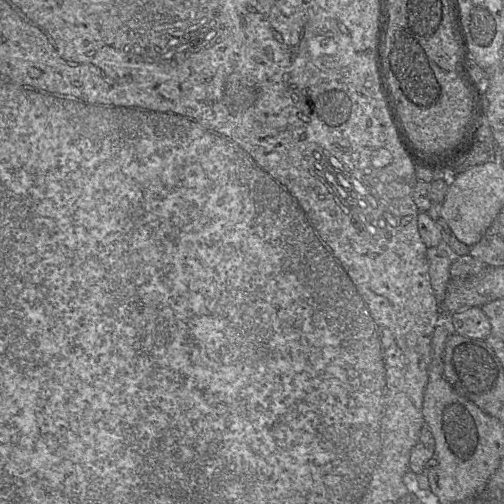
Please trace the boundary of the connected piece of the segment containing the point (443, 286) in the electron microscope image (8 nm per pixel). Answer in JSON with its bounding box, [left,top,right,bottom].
[427,240,458,304]

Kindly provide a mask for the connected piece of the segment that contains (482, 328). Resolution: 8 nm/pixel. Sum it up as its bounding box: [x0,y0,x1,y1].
[447,307,491,340]

